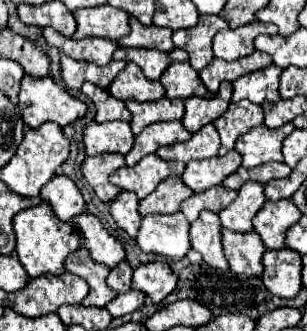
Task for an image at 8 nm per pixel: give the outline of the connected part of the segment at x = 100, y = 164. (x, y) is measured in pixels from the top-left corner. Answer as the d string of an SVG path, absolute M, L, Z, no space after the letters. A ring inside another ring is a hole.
M107 153L107 155L95 155L95 157L85 157L81 171L87 183L93 187L97 197L105 203L109 203L113 197L119 195L119 187L109 183L109 175L117 171L119 167L125 165L123 155L117 153Z

